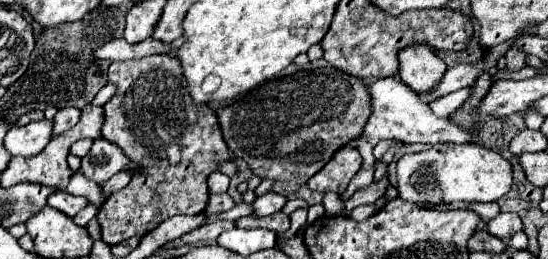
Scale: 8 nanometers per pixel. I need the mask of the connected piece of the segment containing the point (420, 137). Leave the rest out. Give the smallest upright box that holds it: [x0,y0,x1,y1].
[340,78,475,202]

